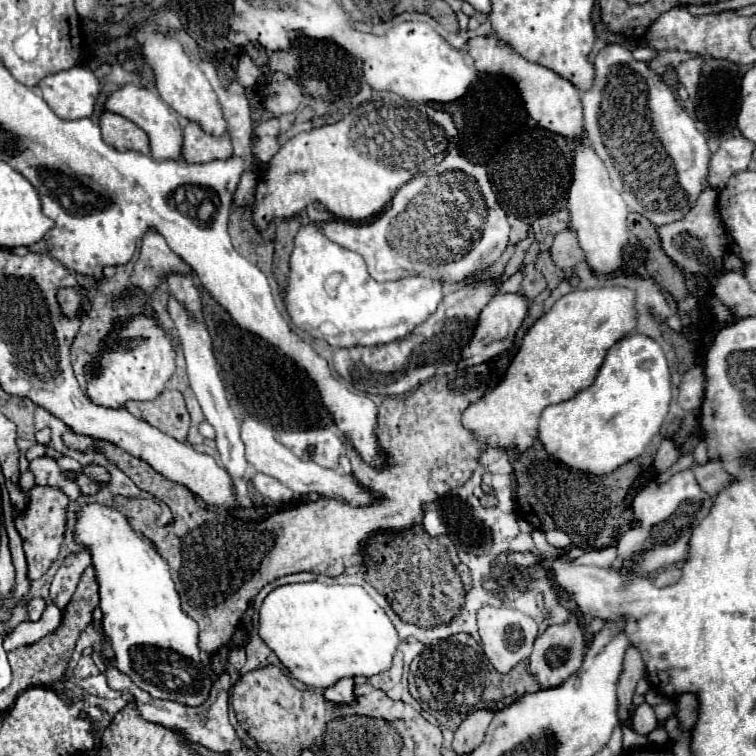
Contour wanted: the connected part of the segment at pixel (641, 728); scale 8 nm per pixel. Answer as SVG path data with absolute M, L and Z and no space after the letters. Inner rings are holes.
M646 702L640 704L640 706L634 710L630 724L632 724L632 730L634 730L634 732L638 732L638 734L642 734L642 736L650 734L650 732L658 726L658 720L656 720L656 714L654 714L652 706L646 704Z

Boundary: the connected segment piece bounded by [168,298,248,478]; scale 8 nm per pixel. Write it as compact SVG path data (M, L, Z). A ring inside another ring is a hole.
M170 298L168 304L170 316L174 318L176 324L176 332L178 332L178 340L182 342L182 350L186 356L186 366L188 366L188 378L190 378L190 386L202 406L204 418L214 426L216 430L216 444L218 444L218 452L222 458L222 464L226 468L226 472L232 478L242 478L248 472L248 462L244 458L244 450L242 450L242 440L238 438L238 416L230 404L230 398L226 396L226 390L222 386L222 380L218 376L216 370L216 360L212 354L212 340L210 334L204 326L204 322L198 322L198 326L194 326L194 322L190 322L190 318L186 318L186 310L182 310L182 306L178 306L178 302L174 302L174 298Z

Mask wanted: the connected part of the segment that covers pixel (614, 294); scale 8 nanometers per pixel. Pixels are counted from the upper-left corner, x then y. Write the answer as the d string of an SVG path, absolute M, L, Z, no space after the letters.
M606 286L594 290L574 290L562 296L526 332L514 360L496 388L472 402L462 412L466 430L490 448L516 448L526 452L538 438L538 418L550 404L560 404L588 388L606 352L620 338L636 330L634 290Z

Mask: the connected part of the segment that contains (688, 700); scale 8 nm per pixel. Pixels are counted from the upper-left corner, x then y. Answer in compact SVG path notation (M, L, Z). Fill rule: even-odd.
M682 694L678 700L676 700L676 706L678 706L678 726L684 730L684 732L690 732L694 722L696 722L696 716L698 716L698 702L696 702L696 696L694 694Z

